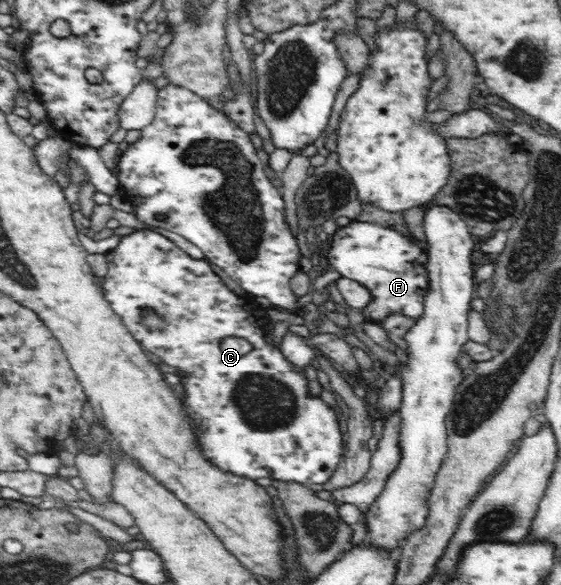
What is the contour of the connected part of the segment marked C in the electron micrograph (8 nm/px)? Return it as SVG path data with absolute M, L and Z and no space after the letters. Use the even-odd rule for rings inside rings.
M150 229L135 230L129 235L123 236L121 242L113 251L106 253L108 260L108 271L103 281L103 291L107 297L108 303L113 307L116 315L123 319L125 326L133 334L133 337L139 341L144 350L151 351L162 359L165 365L179 369L179 377L181 375L181 383L185 387L185 395L183 395L183 407L185 413L190 420L198 427L199 439L198 447L201 447L201 453L213 461L213 465L217 465L223 471L235 473L239 477L247 477L247 479L259 479L259 477L269 477L269 479L279 481L294 481L301 485L311 486L312 483L327 483L331 479L331 473L337 469L343 453L345 453L345 441L343 434L339 428L340 414L337 408L327 405L321 396L313 396L308 387L308 380L303 372L299 372L291 361L287 360L280 348L264 340L266 327L255 324L256 317L254 311L248 308L248 299L234 293L221 281L221 277L217 277L211 267L207 265L207 261L203 259L193 259L187 253L181 251L177 245L173 245L167 237L155 233Z

